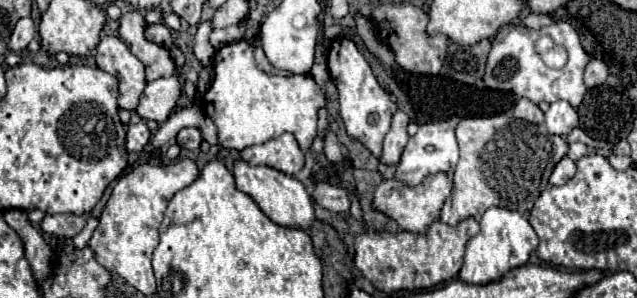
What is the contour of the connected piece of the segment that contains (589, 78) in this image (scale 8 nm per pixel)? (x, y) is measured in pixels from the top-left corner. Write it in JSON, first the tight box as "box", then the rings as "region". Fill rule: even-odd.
{"box":[584,58,608,88],"region":[[[594,58],[588,66],[586,66],[586,72],[584,72],[584,82],[588,88],[594,88],[594,86],[600,86],[604,84],[608,76],[608,64],[600,58]]]}

